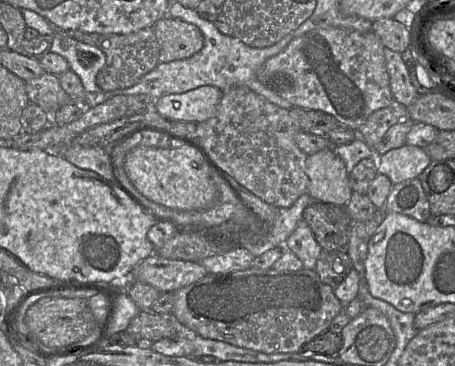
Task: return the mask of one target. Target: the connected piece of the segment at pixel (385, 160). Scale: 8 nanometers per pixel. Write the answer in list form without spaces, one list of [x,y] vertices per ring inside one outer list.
[[[405,144],[378,157],[378,173],[386,175],[394,185],[419,178],[431,161],[423,148]]]

